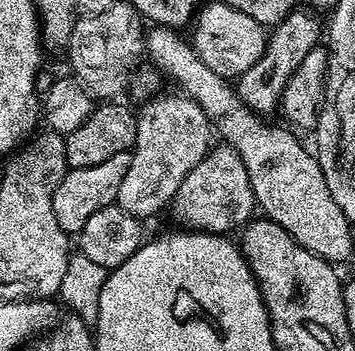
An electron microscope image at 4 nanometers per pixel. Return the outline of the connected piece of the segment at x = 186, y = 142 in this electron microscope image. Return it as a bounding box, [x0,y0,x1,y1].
[115,93,214,220]

